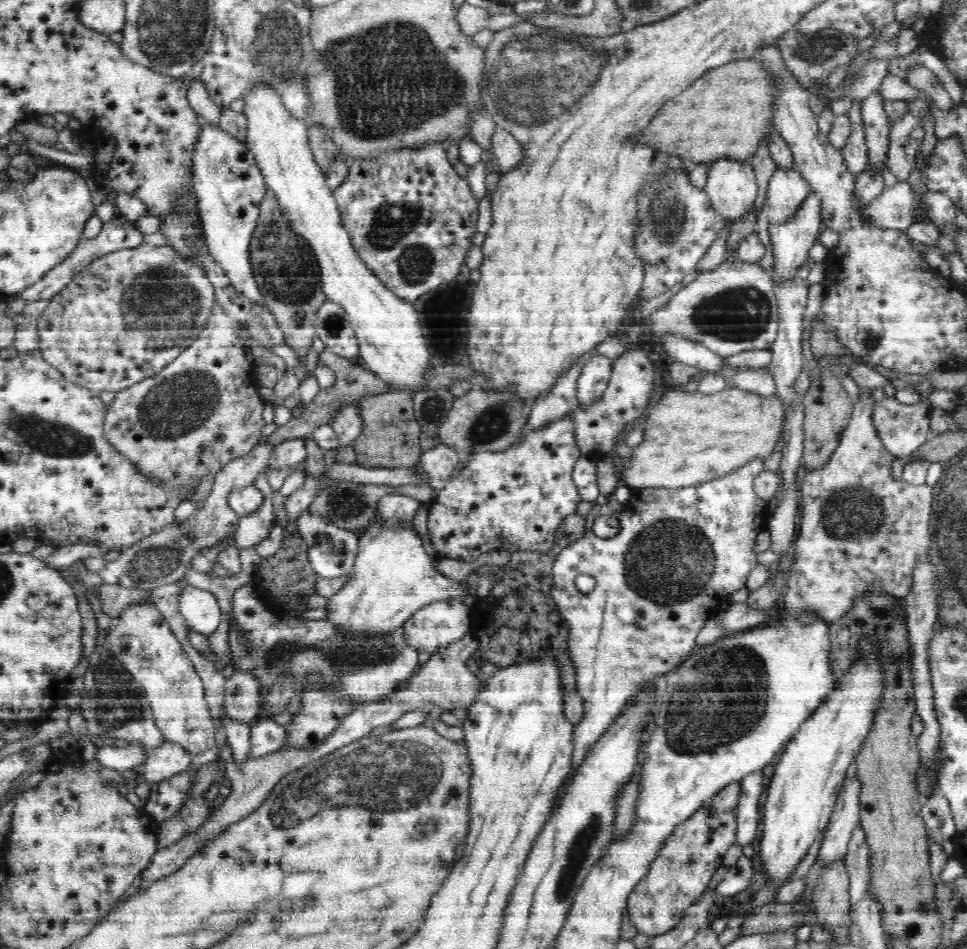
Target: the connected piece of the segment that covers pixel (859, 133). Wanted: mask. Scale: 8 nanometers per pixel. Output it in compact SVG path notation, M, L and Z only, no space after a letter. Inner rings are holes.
M852 100L853 106L846 114L852 123L853 134L846 142L846 146L841 148L846 168L855 175L855 179L866 170L866 164L869 164L867 144L864 134L864 122L862 121L862 102L863 100Z

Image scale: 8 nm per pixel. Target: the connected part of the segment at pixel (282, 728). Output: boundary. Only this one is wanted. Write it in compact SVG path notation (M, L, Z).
M260 718L250 726L252 750L248 757L255 759L282 749L287 741L289 730L286 725L277 724L269 718Z

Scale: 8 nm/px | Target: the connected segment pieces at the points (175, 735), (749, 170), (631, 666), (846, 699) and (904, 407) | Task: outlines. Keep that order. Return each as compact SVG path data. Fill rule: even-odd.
M152 601L126 607L107 632L104 645L144 688L156 726L166 742L180 744L191 755L214 748L217 730L205 702L202 679L169 622L165 621L165 615Z
M726 158L710 163L704 189L716 212L731 224L754 208L758 196L756 176L750 162Z
M752 461L749 465L742 466L741 469L726 474L725 477L716 478L715 480L710 480L710 482L699 483L694 487L680 489L631 488L630 500L622 504L621 512L614 512L614 516L616 516L618 523L620 523L620 531L613 538L600 538L591 531L576 542L568 544L556 556L553 564L552 599L554 599L563 620L570 625L568 650L570 651L572 663L574 663L574 669L576 669L577 693L583 700L582 720L575 725L574 734L571 735L571 770L568 771L563 784L565 780L572 778L572 772L576 772L578 766L586 760L586 756L590 754L590 750L594 748L594 744L598 742L598 738L604 736L612 728L614 722L616 722L616 718L618 718L618 714L624 710L626 702L629 702L631 697L639 691L642 682L648 682L655 677L664 676L666 673L670 673L676 669L681 662L684 662L697 648L696 639L705 622L712 618L712 616L717 616L722 610L720 600L729 598L733 593L737 593L738 590L745 588L746 579L758 563L757 554L754 552L756 538L758 538L757 534L769 531L770 506L768 502L759 498L754 492L754 479L763 472L764 465L764 462ZM580 574L588 574L588 576L592 576L596 580L594 590L586 592L586 594L578 590L575 582L576 576L580 576Z
M862 660L860 664L854 664L844 675L840 685L832 690L824 704L814 710L808 720L802 722L798 733L785 744L783 753L778 755L780 762L776 764L776 770L769 770L771 781L764 802L764 830L762 830L764 834L760 840L760 862L766 872L768 884L778 884L778 886L786 884L788 876L798 868L798 864L808 854L812 842L821 836L820 832L829 824L831 812L837 805L837 798L843 788L846 770L854 762L863 739L871 730L872 717L879 696L879 665L875 664L874 660Z
M926 396L916 404L902 404L895 398L884 397L874 405L873 421L877 426L882 444L895 457L905 457L914 453L930 437L929 422L933 407Z

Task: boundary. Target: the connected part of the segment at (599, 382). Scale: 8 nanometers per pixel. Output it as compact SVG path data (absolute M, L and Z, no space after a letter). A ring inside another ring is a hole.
M592 355L584 363L577 380L578 406L592 406L604 394L611 377L613 360L606 355Z

